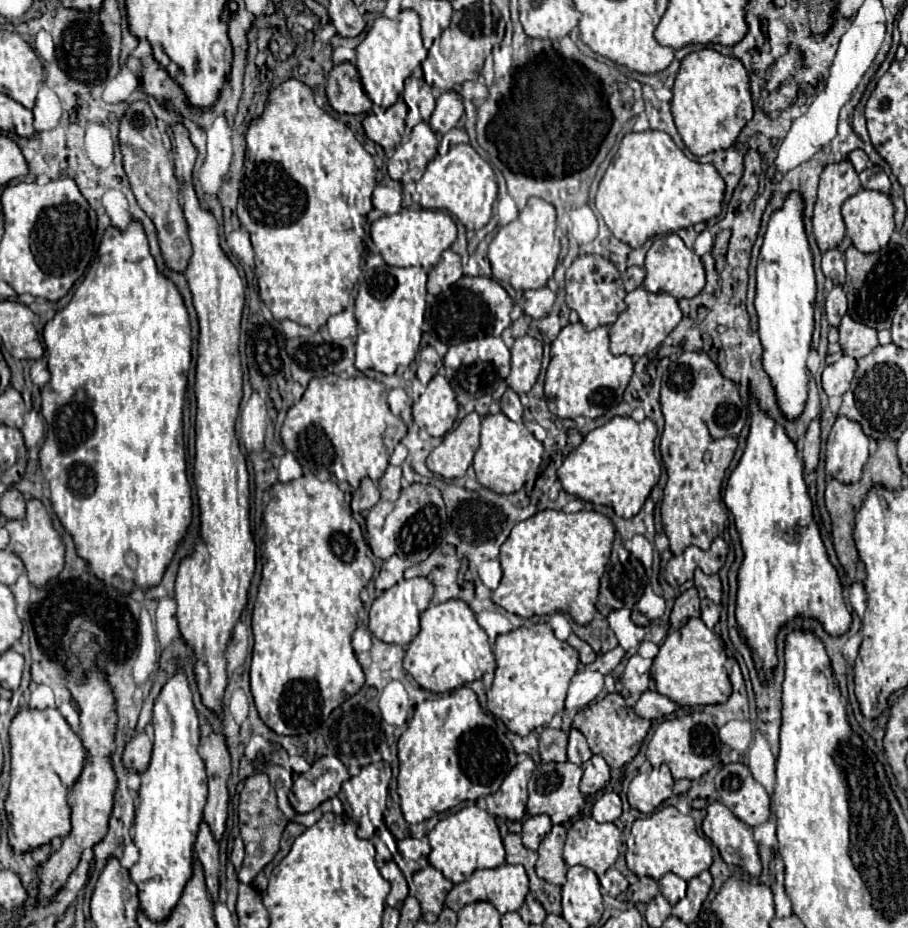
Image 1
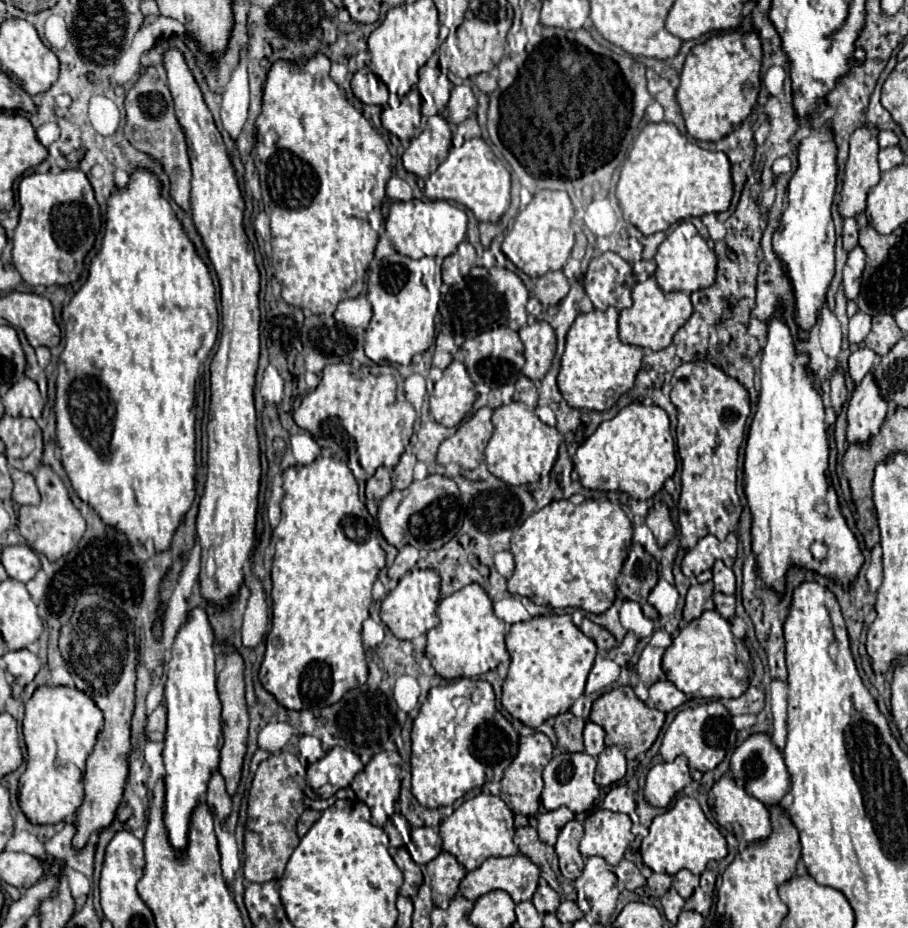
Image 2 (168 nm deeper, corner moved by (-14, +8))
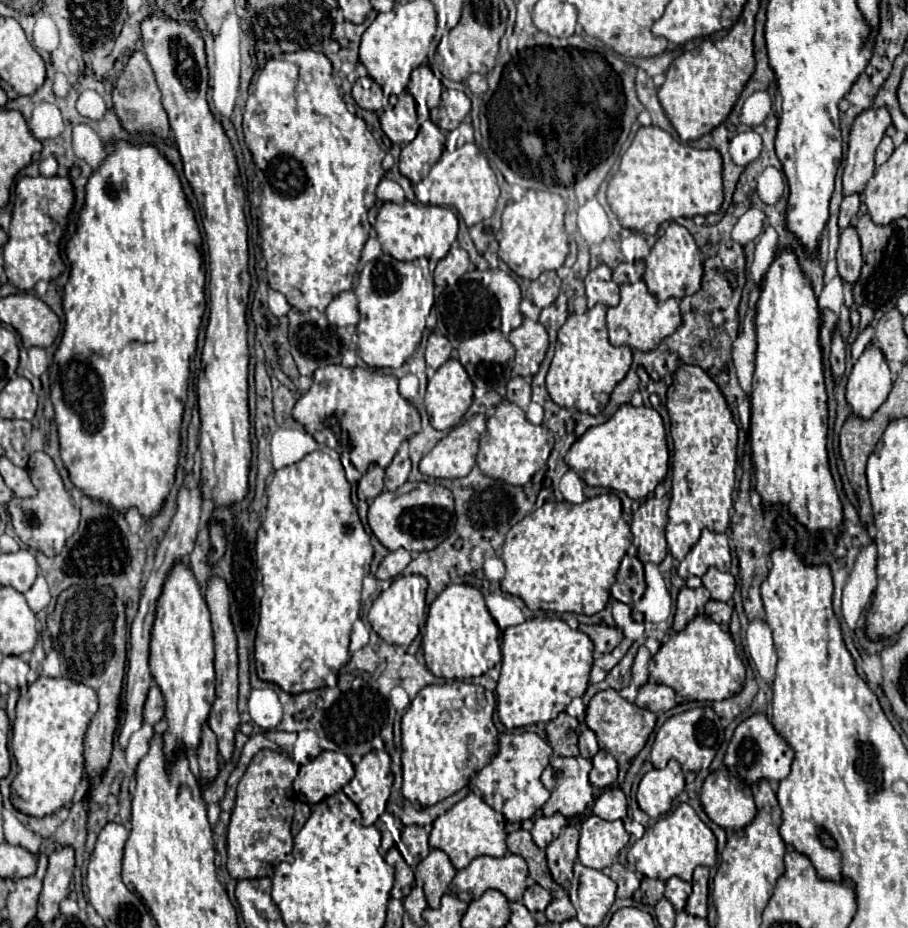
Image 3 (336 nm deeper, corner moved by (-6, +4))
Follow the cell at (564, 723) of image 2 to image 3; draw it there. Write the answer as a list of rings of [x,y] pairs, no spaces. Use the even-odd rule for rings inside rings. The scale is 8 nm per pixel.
[[[562,712],[558,718],[546,724],[546,734],[555,756],[572,757],[578,754],[580,724],[576,718]]]

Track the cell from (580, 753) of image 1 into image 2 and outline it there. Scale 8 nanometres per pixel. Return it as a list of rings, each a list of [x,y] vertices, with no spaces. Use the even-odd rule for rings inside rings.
[[[594,722],[586,724],[586,728],[584,728],[584,746],[586,746],[586,752],[594,758],[604,750],[604,730],[598,724],[594,724]]]

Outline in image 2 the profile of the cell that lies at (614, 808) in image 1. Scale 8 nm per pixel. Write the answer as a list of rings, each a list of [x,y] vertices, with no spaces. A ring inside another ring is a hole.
[[[614,786],[606,798],[602,800],[602,808],[606,810],[612,810],[612,812],[624,812],[624,814],[632,814],[634,808],[636,808],[636,802],[634,802],[634,794],[628,786]]]

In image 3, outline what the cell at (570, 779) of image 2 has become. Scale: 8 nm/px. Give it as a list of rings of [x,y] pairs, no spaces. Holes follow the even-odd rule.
[[[552,756],[550,764],[542,772],[542,784],[550,792],[548,802],[542,808],[544,816],[556,812],[566,818],[582,814],[588,804],[594,802],[594,790],[588,782],[592,762],[588,758],[560,758]]]

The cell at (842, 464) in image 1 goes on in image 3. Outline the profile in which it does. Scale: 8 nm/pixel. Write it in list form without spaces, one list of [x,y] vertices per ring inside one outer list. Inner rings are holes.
[[[868,346],[864,354],[852,368],[846,386],[846,402],[852,410],[852,416],[860,416],[860,420],[870,420],[888,398],[892,388],[890,368],[876,346]]]

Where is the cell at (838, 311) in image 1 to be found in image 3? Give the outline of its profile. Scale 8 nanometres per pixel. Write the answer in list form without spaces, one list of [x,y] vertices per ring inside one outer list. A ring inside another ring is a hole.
[[[848,226],[840,234],[840,248],[836,252],[838,260],[838,276],[842,282],[854,284],[860,276],[860,266],[862,266],[862,254],[860,254],[860,240],[856,236],[854,226]]]

